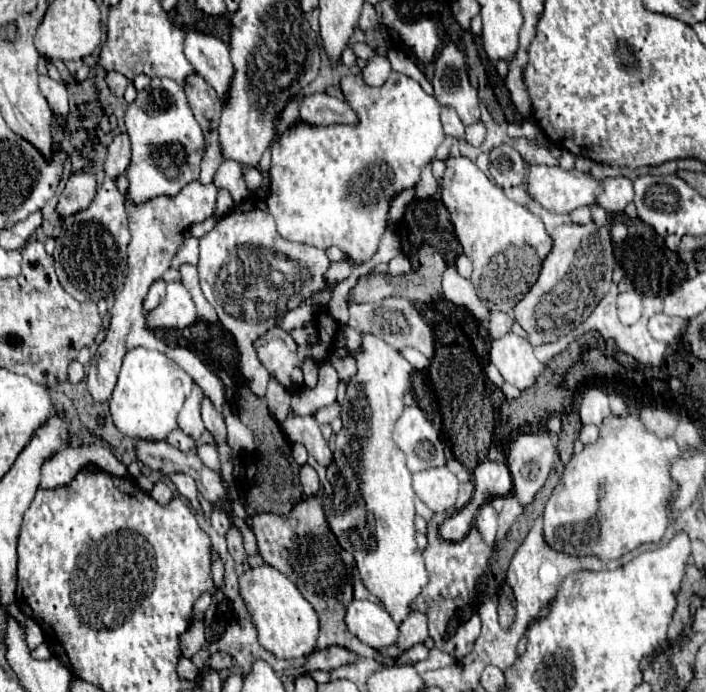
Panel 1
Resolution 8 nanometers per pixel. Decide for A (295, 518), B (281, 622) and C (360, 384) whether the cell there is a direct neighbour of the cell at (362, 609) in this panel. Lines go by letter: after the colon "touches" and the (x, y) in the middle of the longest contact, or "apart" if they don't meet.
A: touches (352, 633)
B: apart
C: touches (390, 615)

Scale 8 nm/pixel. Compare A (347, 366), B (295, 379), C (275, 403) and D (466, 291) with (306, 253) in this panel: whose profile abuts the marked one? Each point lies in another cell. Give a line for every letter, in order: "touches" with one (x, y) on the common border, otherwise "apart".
A: apart
B: touches (257, 350)
C: touches (266, 385)
D: apart

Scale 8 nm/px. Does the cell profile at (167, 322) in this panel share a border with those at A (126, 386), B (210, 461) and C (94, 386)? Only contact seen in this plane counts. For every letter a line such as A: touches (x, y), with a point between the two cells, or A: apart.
A: apart
B: apart
C: touches (145, 325)

